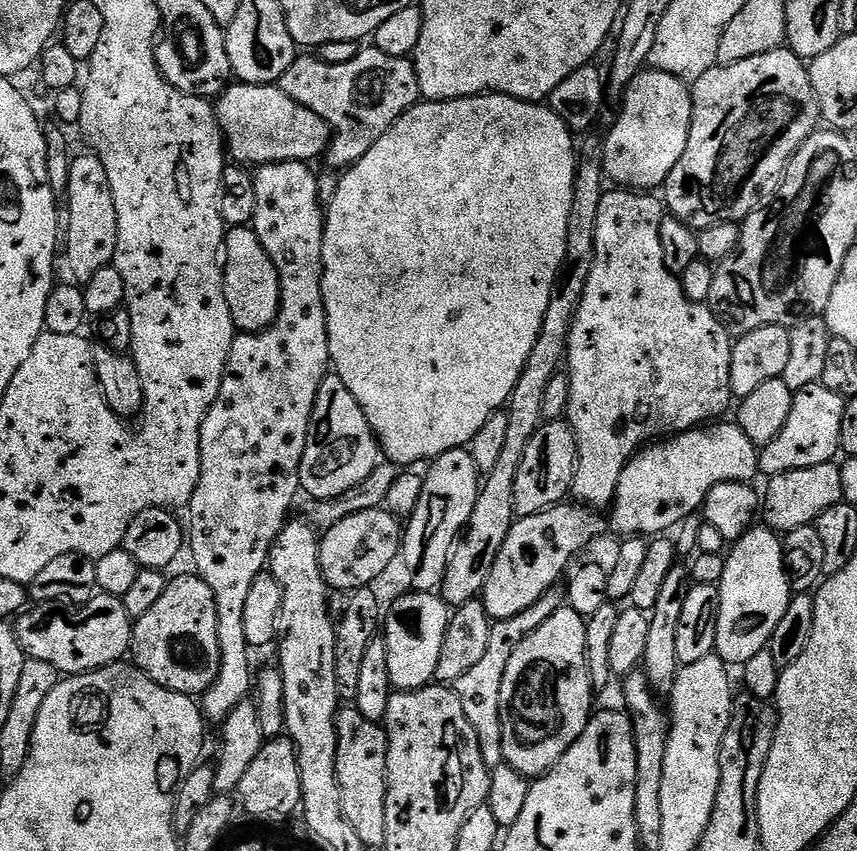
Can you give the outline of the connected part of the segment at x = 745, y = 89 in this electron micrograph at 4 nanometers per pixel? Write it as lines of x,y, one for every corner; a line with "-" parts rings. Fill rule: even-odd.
785,46
775,48
766,54
758,54
754,58
746,58
743,62
733,64
717,64
715,68
706,70
696,80
691,81
693,116
690,122
689,141
686,142
685,153
678,159
678,164
670,170
669,176
662,185
663,203
671,215
677,216
684,224
690,225
697,230
712,228
716,224
735,224
742,222
752,212
761,211
769,202
776,199
780,183
784,180
784,172
788,169
788,163
792,161
792,155
806,143
821,127
822,117
820,114
820,103
814,94
814,86
810,82
808,64
799,56
792,53
792,49

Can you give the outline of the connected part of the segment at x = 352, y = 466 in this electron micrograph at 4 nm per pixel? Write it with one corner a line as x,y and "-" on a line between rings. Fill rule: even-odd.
334,374
325,376
322,386
318,386
318,398
314,398
312,421
308,424
308,441
300,463
301,489
305,493
308,491
313,496
313,501
333,500
346,494
346,490
354,490
354,486
366,482
366,478
374,474
381,460
380,443
372,433
370,422
366,422
363,406
357,402
354,394
350,394
350,390
346,390
346,382
342,382

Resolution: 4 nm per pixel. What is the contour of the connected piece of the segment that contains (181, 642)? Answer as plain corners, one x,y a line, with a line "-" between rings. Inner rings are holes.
189,574
169,579
166,594
147,614
142,614
132,625
131,659
135,667
145,672
162,687
174,690
183,696
203,697
204,691
218,678
220,651
218,650
218,614
214,602
214,590
206,586
201,576

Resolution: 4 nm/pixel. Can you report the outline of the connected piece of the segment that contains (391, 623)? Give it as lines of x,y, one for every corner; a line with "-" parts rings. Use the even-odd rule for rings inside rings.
405,591
405,596
400,596
392,605
387,605
382,616
382,639
386,646
388,659
388,677
392,688
402,692
413,692
419,688
427,688
436,680
438,670
438,657
442,654
442,642
446,642
446,630
450,609
436,592

